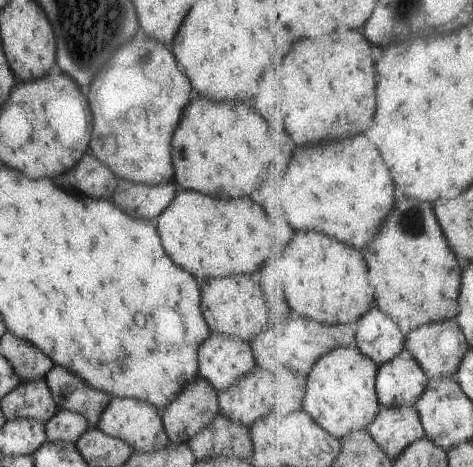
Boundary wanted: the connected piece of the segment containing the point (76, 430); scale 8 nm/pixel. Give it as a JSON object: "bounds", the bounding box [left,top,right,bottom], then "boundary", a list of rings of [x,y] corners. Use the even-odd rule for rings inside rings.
{"bounds":[44,409,88,442],"boundary":[[[58,409],[44,422],[47,441],[75,442],[88,427],[80,414]]]}

